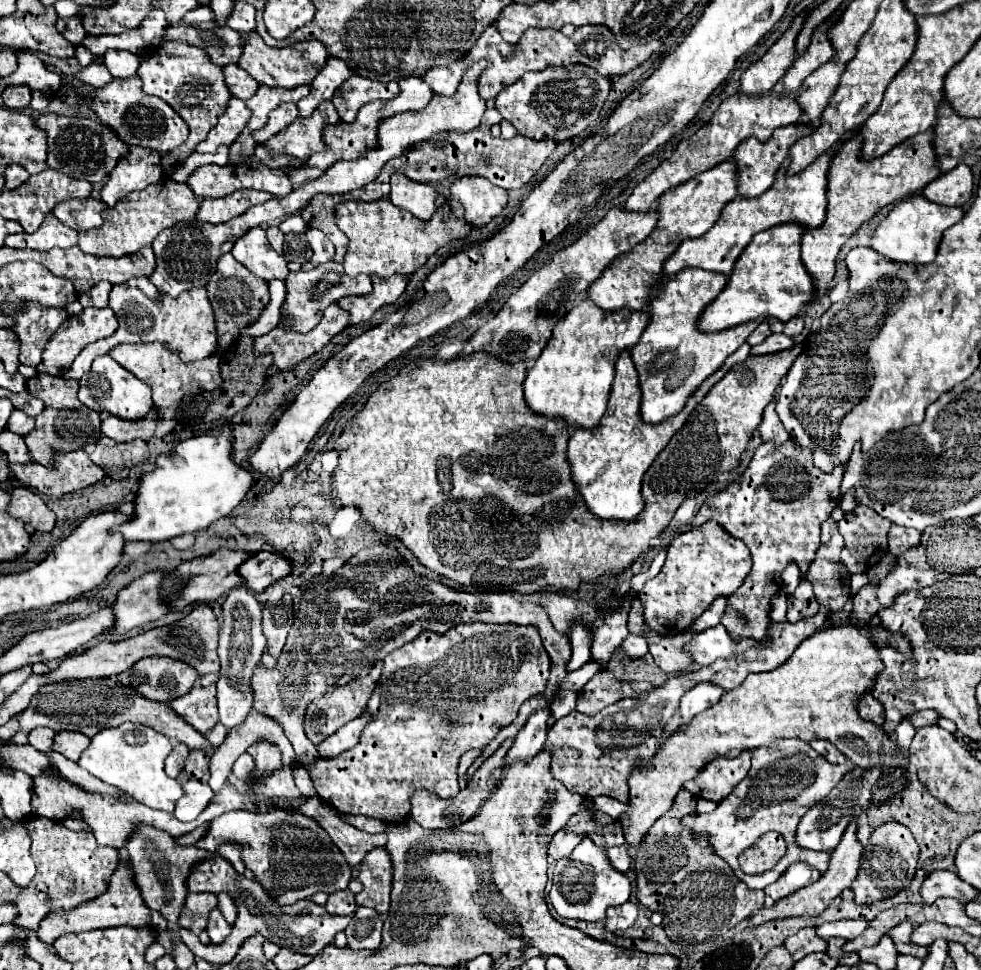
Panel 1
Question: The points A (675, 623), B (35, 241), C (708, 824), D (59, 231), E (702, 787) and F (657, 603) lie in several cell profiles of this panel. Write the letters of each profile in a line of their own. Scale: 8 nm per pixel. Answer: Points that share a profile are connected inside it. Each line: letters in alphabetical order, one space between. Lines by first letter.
A F
B D
C
E

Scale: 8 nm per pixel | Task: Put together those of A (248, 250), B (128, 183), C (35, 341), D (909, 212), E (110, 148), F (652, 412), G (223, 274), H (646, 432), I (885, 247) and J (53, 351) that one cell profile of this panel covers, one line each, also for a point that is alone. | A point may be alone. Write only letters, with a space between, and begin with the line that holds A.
A
B
C
D I
E
F
G
H
J

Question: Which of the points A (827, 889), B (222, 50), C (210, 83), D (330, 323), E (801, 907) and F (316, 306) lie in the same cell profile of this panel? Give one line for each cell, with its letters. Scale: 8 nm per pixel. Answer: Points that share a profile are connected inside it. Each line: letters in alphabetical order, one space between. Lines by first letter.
A E
B
C
D
F

